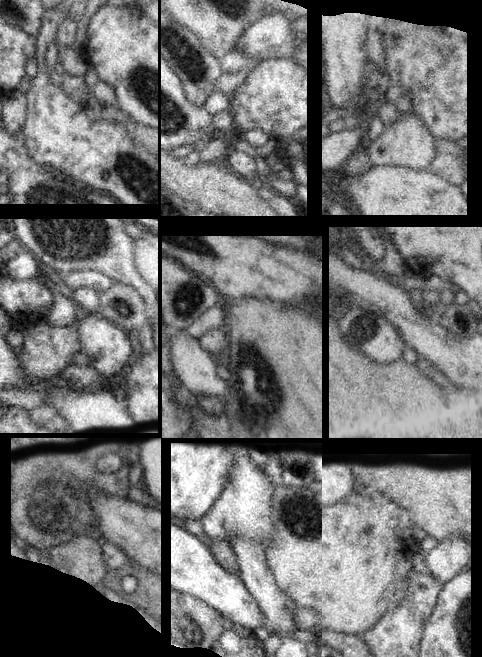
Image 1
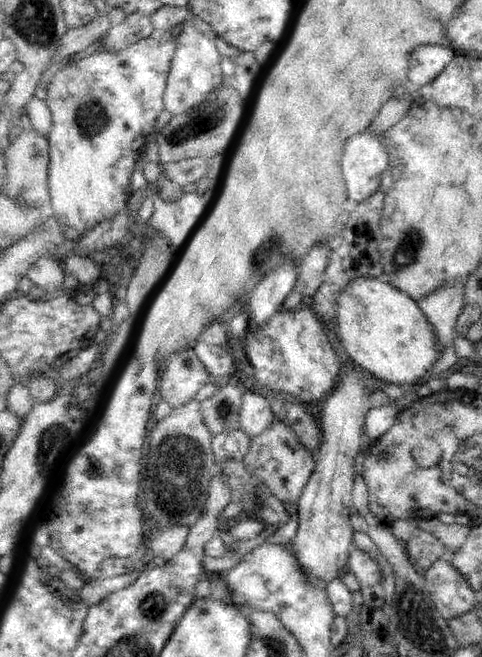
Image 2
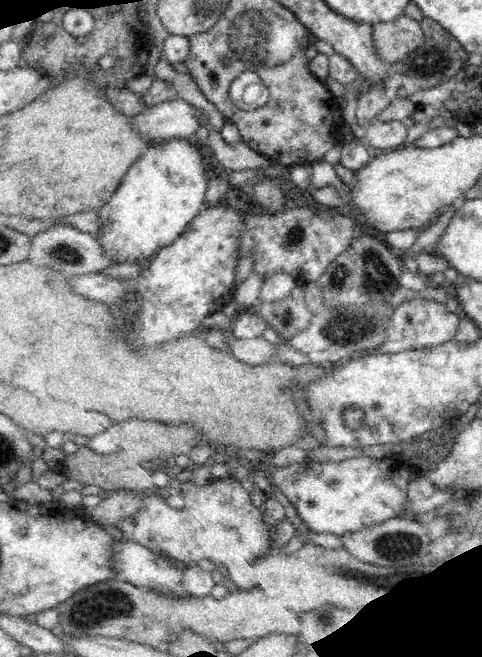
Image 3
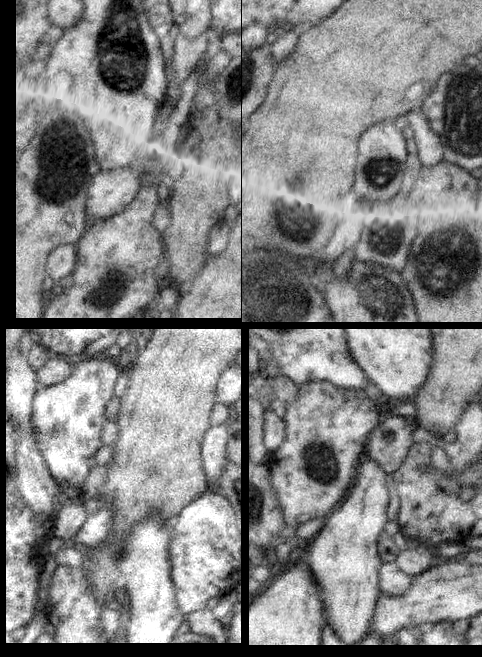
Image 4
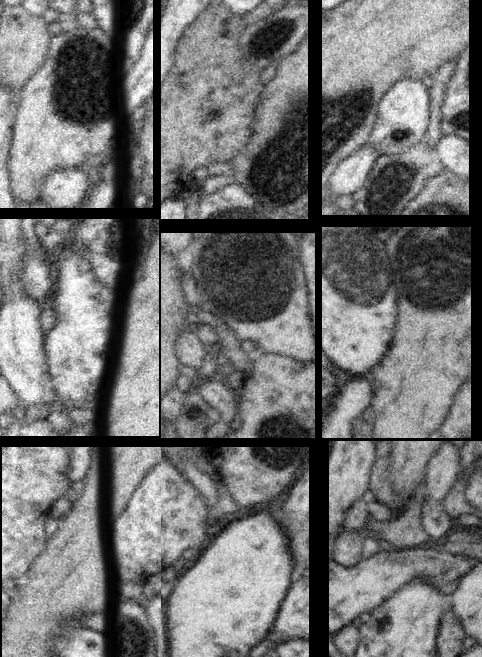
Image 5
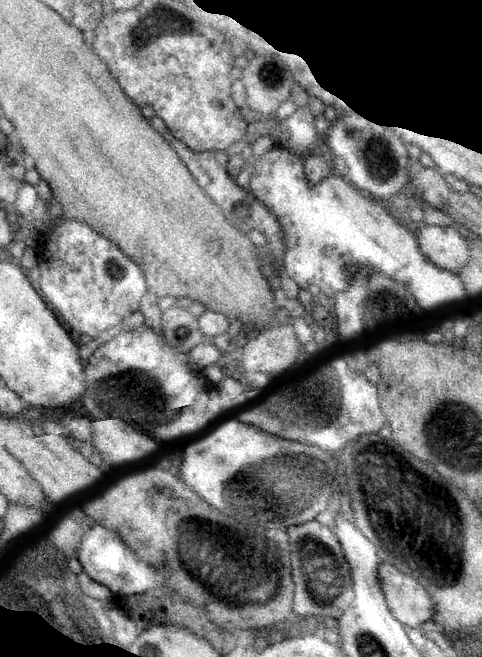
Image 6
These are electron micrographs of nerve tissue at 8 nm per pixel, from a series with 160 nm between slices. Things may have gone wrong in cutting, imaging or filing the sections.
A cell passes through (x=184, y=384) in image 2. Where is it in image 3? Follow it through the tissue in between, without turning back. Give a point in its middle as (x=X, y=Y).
(x=256, y=350)

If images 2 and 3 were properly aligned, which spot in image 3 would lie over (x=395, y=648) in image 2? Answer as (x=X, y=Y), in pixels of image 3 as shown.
(x=459, y=72)

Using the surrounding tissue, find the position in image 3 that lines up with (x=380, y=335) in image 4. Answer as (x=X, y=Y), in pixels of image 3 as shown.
(x=147, y=227)

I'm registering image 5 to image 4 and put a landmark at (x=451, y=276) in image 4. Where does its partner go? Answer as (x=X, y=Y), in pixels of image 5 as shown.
(x=437, y=265)

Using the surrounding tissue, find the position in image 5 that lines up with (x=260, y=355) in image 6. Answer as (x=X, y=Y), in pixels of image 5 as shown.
(x=176, y=332)

